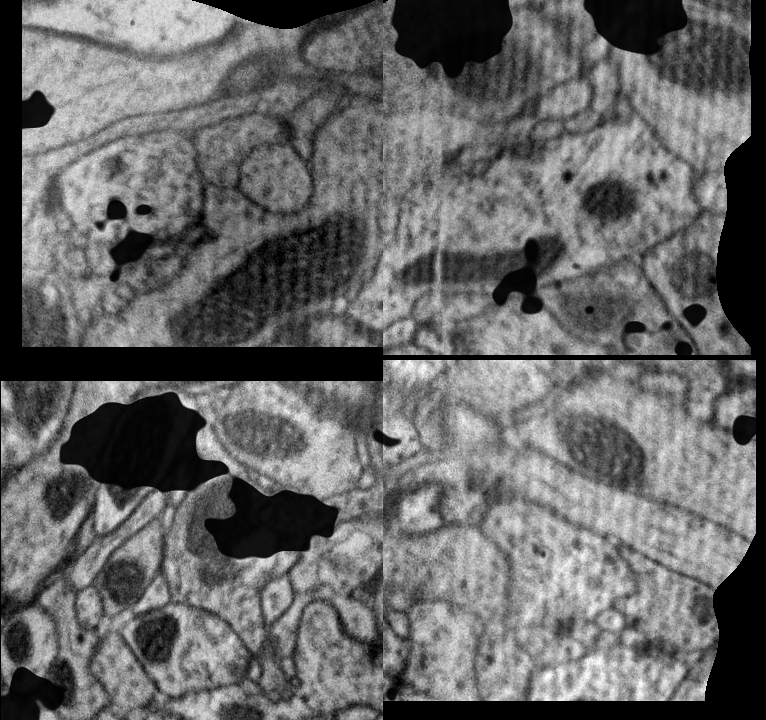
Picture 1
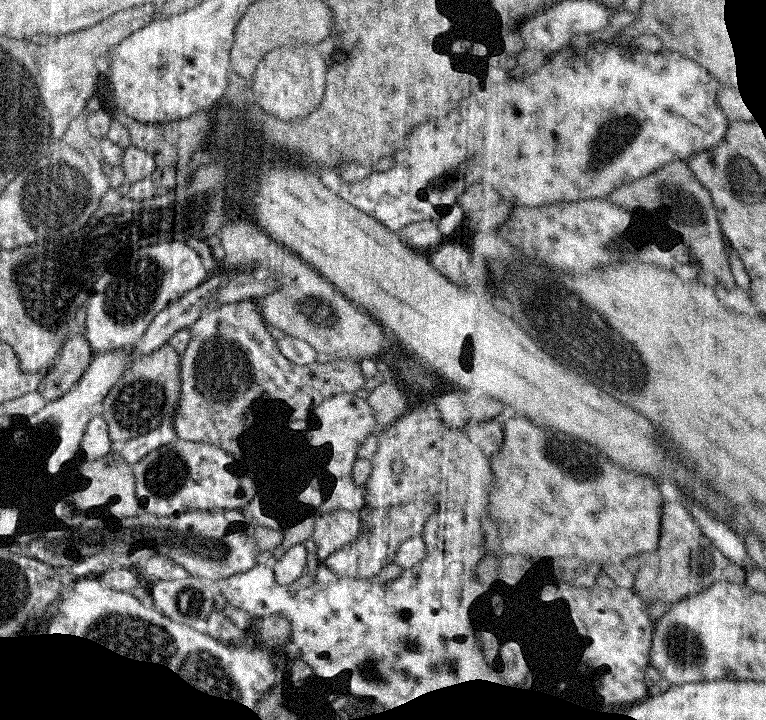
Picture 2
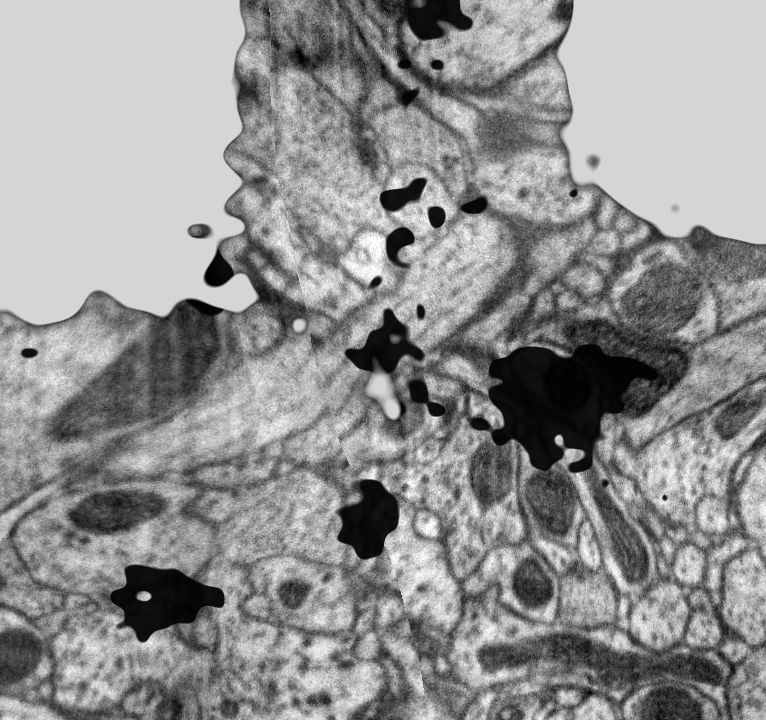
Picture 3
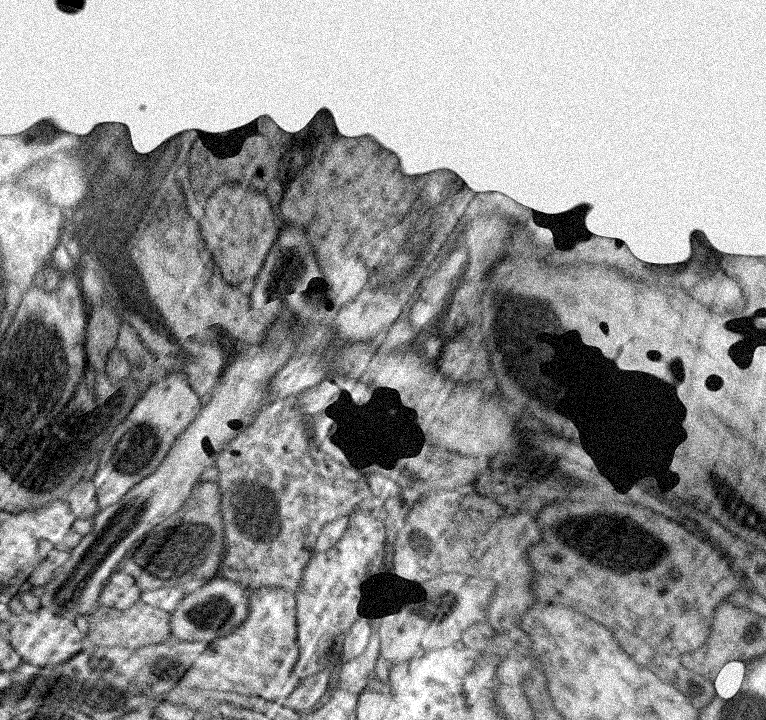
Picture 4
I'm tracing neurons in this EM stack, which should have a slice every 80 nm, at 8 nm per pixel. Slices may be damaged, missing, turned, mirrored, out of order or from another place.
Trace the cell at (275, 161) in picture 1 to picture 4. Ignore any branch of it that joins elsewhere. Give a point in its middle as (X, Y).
(237, 227)

